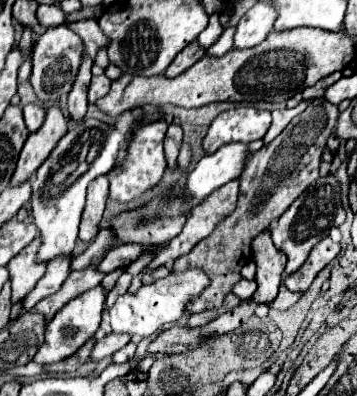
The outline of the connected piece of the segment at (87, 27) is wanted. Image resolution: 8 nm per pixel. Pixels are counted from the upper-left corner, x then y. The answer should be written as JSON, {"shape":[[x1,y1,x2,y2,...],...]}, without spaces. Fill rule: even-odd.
{"shape":[[87,19,87,21,71,23,69,29,73,29,73,31,85,41,87,53,89,53,91,57,95,57,99,49,109,47,109,43,111,43,111,39,109,39,107,35,103,35,103,31,99,29,99,25,97,25,95,19]]}

